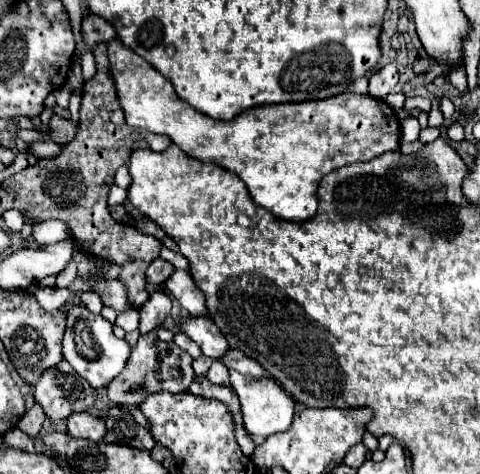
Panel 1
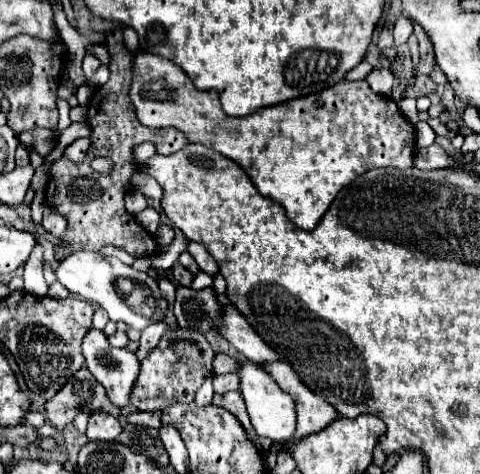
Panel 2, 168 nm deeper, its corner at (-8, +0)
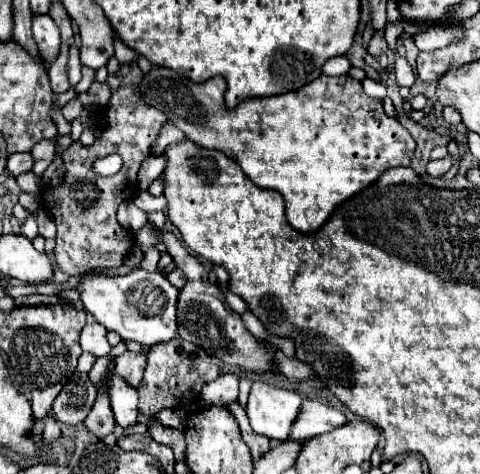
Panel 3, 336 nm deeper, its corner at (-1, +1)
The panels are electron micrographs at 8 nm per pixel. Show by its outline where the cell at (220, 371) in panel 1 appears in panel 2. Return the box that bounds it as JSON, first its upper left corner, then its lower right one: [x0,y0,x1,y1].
[214,374,238,394]

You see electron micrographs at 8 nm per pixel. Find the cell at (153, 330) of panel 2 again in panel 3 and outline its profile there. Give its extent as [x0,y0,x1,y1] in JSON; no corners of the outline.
[115,351,145,389]

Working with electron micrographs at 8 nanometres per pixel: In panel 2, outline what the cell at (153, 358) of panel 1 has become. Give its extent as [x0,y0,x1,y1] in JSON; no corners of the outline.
[130,330,214,410]

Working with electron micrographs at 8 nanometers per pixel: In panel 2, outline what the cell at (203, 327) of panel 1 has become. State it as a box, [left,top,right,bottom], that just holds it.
[236,360,296,444]

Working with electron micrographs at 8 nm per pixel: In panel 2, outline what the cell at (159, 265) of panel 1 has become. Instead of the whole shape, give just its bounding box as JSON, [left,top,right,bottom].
[172,262,194,286]

